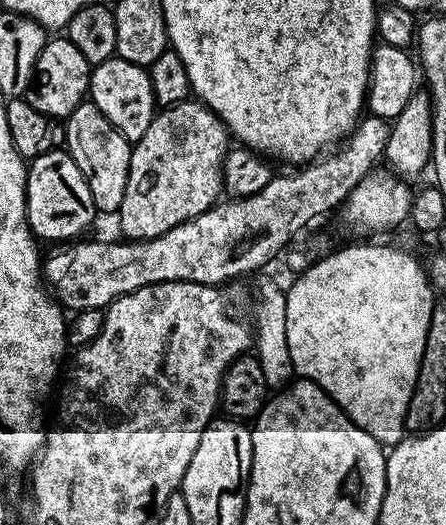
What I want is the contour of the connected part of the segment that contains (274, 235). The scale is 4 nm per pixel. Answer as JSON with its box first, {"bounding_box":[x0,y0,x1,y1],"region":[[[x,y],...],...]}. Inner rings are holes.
{"bounding_box":[48,118,390,313],"region":[[[363,118],[337,149],[323,154],[313,163],[291,170],[294,171],[291,175],[275,174],[268,181],[268,185],[259,192],[242,198],[227,198],[194,219],[168,229],[168,233],[160,237],[117,241],[110,244],[76,241],[76,255],[66,265],[64,275],[48,284],[49,290],[53,298],[67,312],[77,313],[88,309],[102,311],[115,303],[123,293],[157,283],[184,281],[185,283],[203,283],[213,287],[226,285],[229,279],[238,279],[241,275],[250,275],[253,271],[260,270],[265,263],[272,262],[278,254],[279,258],[291,246],[290,238],[300,234],[313,219],[318,219],[329,211],[337,212],[352,193],[352,189],[356,189],[359,181],[375,170],[374,162],[377,159],[379,162],[383,158],[389,136],[390,123],[387,120]]]}

